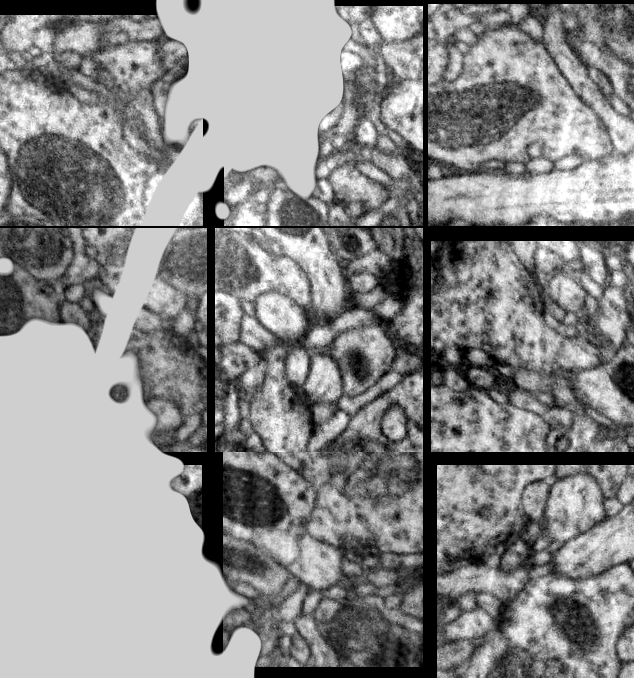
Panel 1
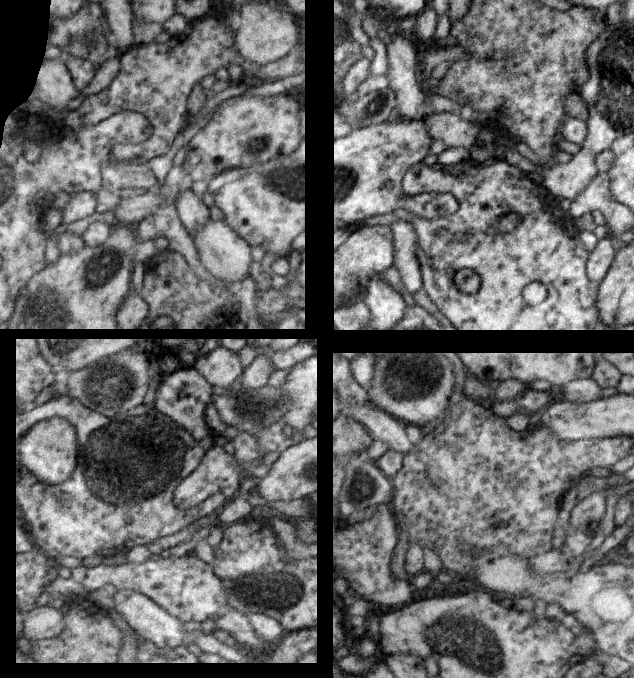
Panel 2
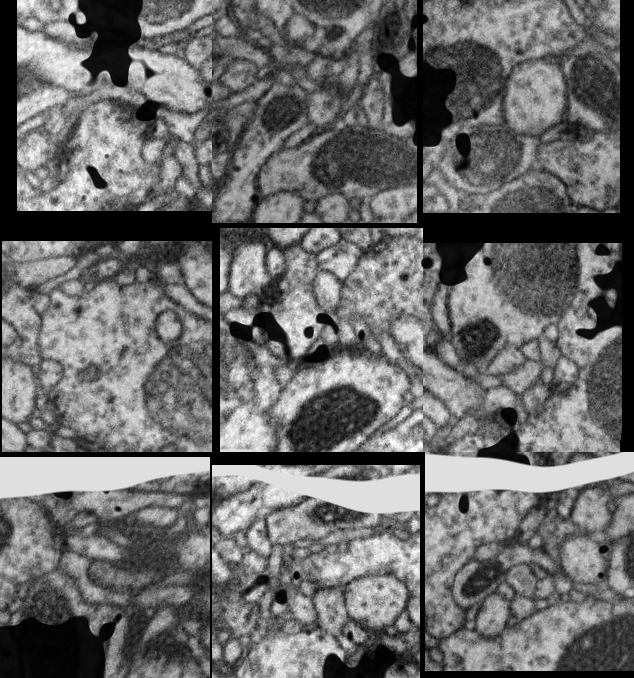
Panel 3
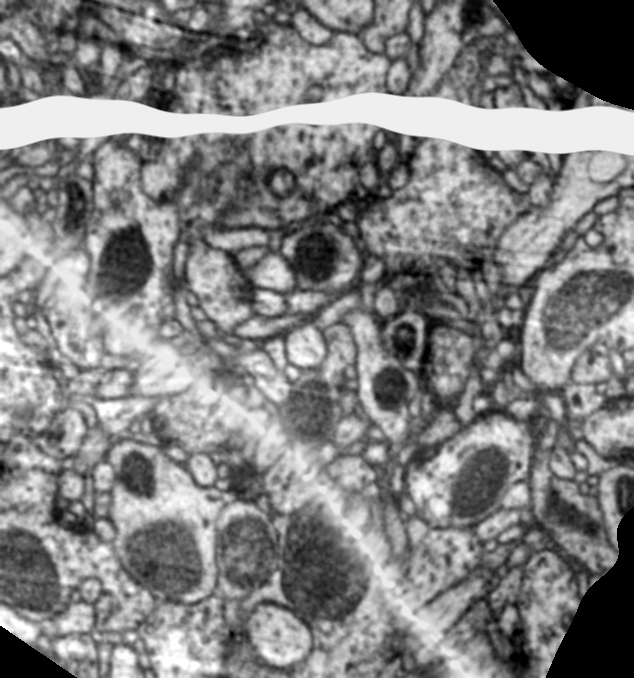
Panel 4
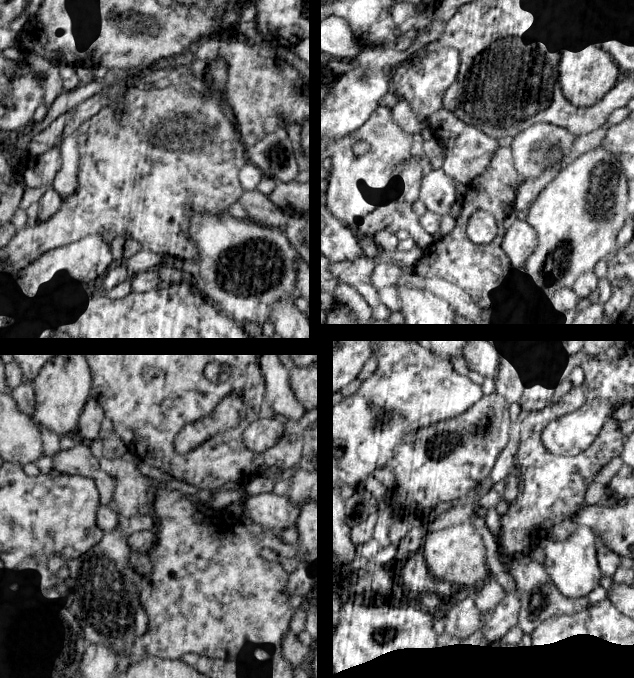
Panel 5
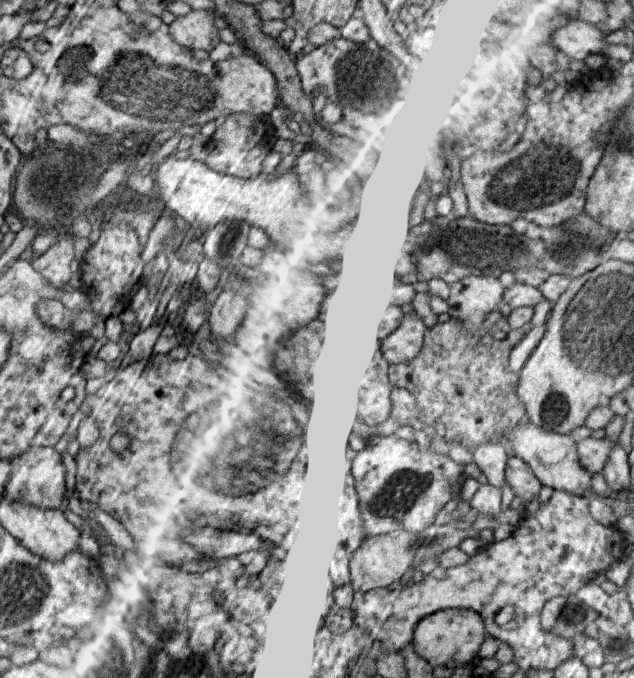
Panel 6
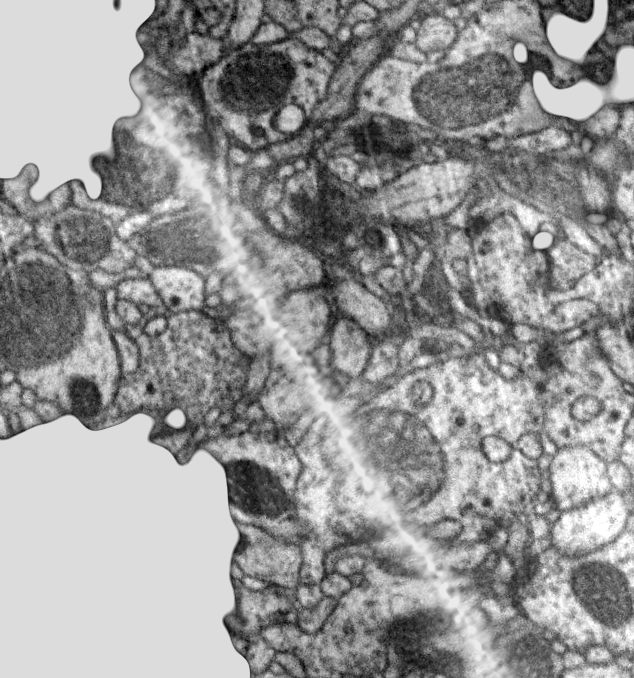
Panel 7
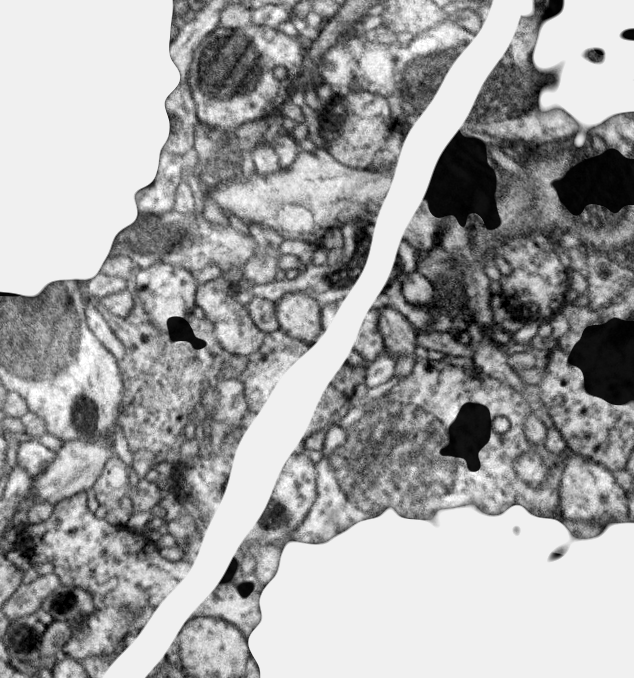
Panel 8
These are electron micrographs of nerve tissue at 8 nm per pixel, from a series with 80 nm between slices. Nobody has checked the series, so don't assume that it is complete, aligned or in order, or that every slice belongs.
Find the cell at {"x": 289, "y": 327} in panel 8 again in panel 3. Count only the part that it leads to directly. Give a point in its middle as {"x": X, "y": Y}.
{"x": 275, "y": 216}

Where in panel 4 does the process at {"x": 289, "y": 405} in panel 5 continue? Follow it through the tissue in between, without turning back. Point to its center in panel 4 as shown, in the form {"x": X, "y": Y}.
{"x": 230, "y": 243}

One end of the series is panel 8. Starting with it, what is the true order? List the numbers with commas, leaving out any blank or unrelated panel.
8, 6, 7, 3, 1, 4, 2, 5

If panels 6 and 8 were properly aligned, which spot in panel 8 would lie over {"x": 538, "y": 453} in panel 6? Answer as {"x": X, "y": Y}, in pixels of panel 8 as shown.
{"x": 100, "y": 454}

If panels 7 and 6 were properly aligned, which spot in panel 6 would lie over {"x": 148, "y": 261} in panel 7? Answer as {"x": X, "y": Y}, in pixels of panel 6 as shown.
{"x": 508, "y": 269}

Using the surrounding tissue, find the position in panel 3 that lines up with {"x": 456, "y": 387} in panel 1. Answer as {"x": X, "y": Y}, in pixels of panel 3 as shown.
{"x": 122, "y": 281}

